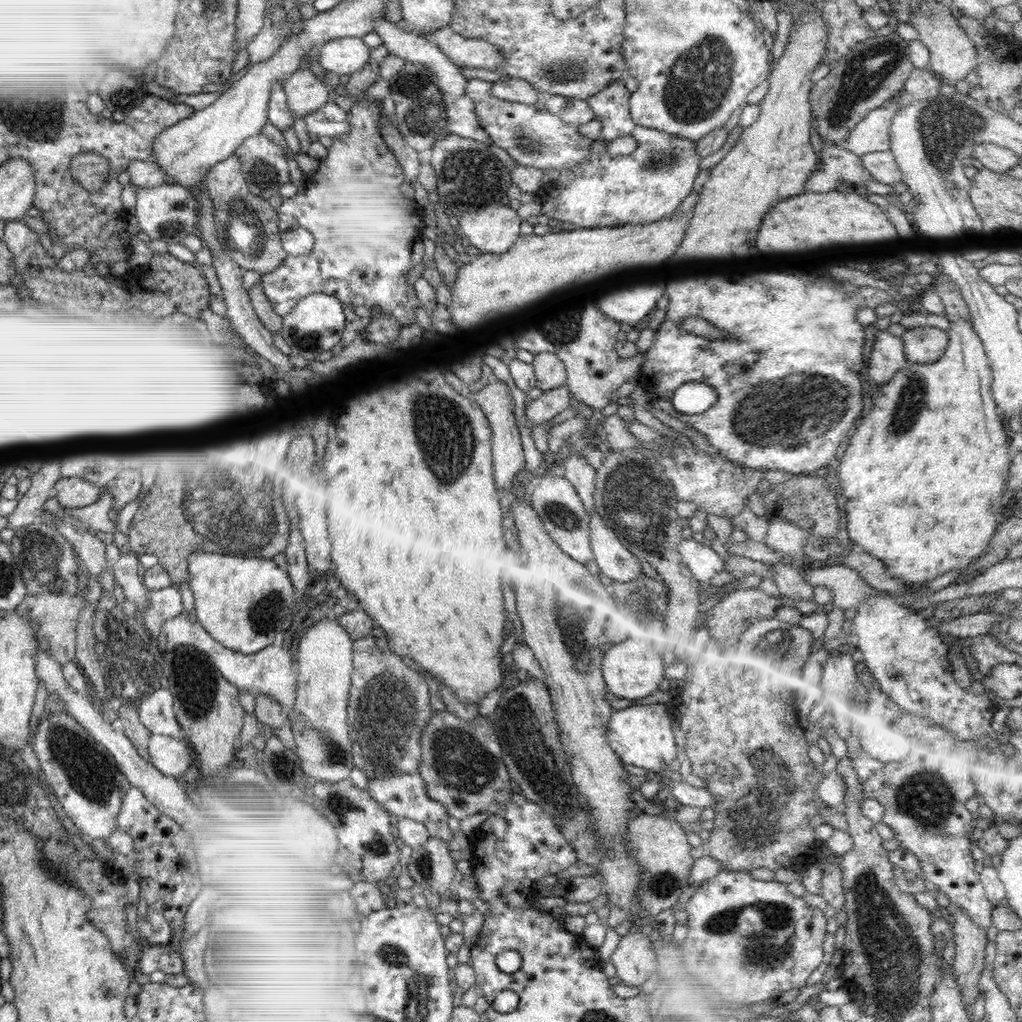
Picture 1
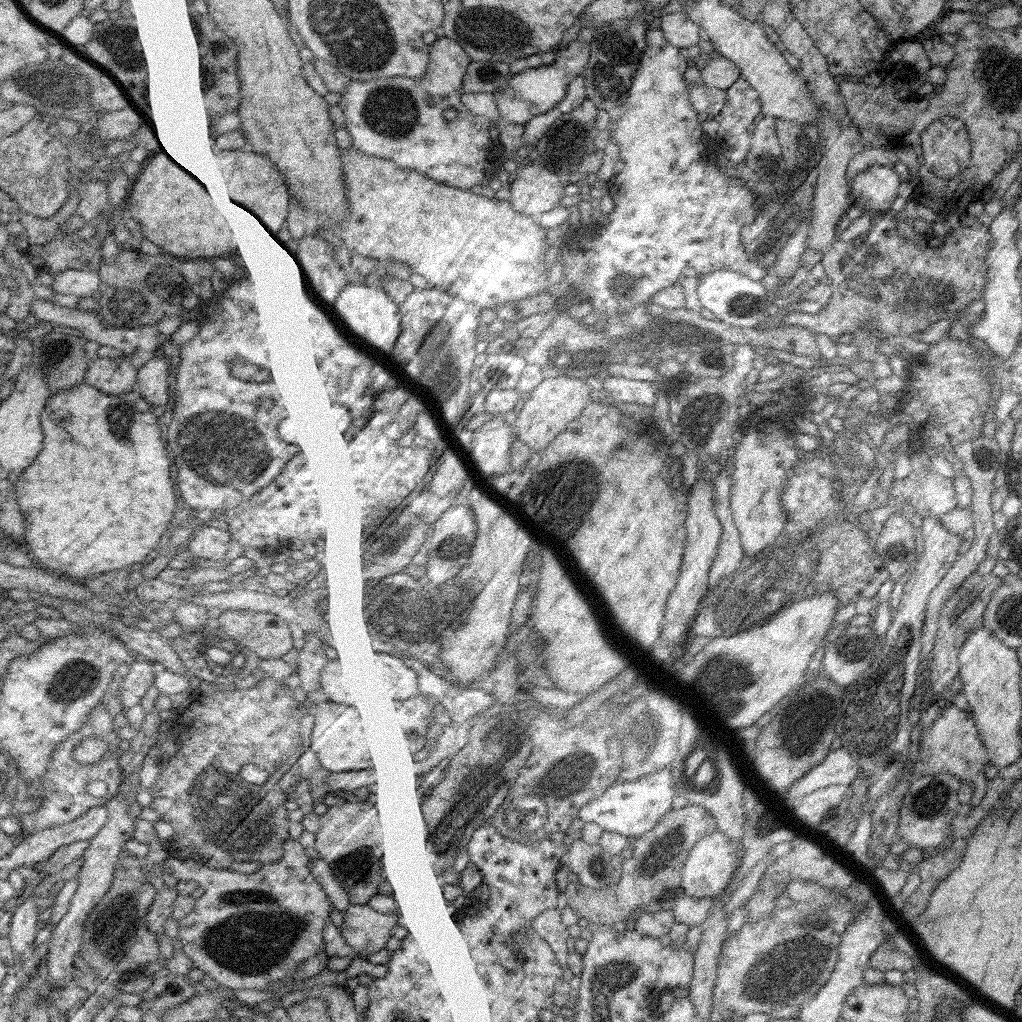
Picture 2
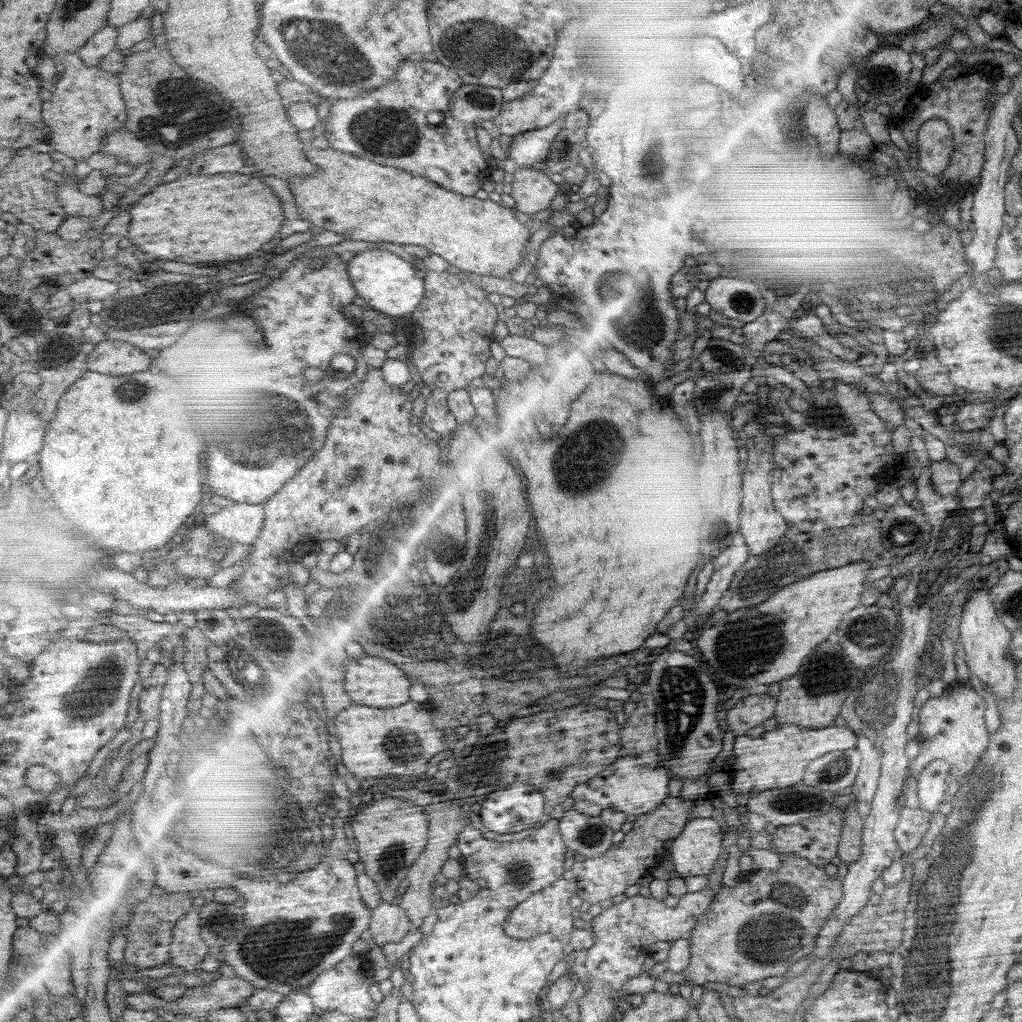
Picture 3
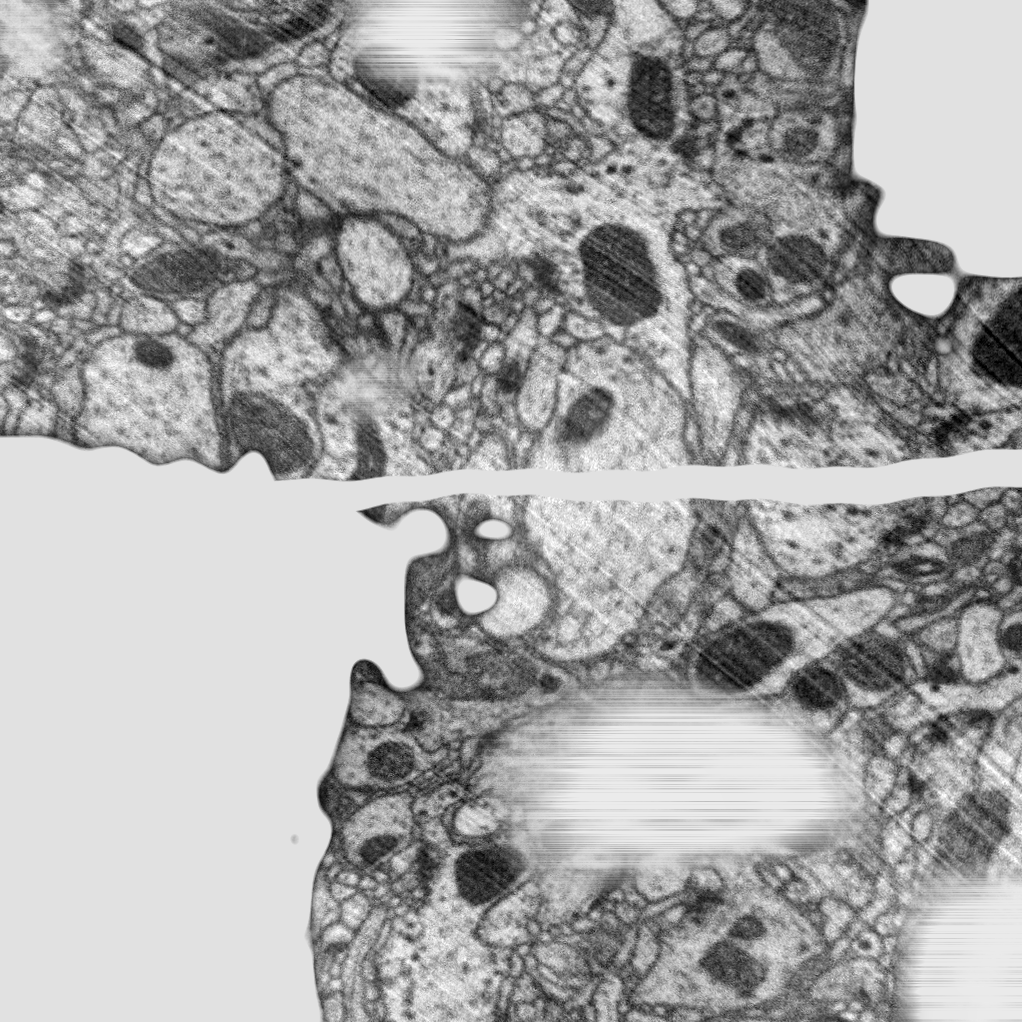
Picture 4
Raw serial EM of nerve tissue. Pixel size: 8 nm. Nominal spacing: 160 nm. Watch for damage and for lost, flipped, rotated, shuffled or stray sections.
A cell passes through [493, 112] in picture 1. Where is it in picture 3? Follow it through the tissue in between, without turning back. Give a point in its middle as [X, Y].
[565, 84]

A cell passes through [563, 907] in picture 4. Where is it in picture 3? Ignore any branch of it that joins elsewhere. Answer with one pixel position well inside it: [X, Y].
[642, 850]

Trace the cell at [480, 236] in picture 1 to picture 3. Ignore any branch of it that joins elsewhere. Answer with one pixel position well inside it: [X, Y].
[533, 189]

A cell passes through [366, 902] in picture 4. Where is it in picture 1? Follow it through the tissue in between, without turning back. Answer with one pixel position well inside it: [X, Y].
[632, 961]

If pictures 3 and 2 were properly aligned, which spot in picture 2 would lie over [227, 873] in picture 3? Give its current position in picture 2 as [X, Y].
[193, 868]

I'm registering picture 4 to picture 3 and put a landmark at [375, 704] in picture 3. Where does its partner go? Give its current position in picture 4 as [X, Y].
[374, 724]

